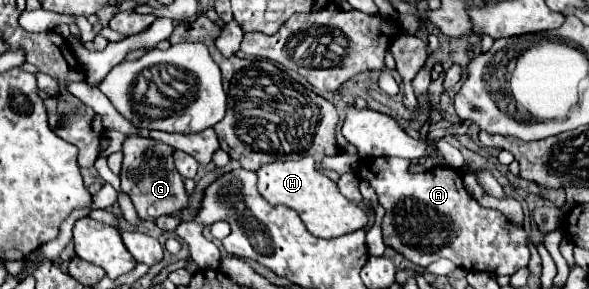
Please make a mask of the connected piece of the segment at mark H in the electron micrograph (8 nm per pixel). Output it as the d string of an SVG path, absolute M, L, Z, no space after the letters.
M304 157L300 161L276 161L258 169L258 191L272 205L286 205L298 211L300 219L308 227L308 231L322 239L334 239L340 235L354 233L358 229L366 229L370 213L348 201L334 181L330 181L318 167L316 161Z

